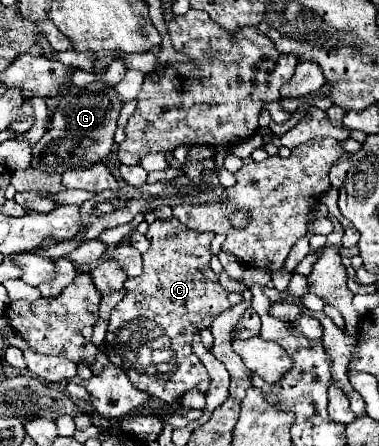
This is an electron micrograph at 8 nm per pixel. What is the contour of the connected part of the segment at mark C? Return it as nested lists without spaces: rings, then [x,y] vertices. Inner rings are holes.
[[[157,219],[153,225],[149,225],[147,239],[151,241],[151,247],[147,253],[143,253],[143,273],[137,277],[129,277],[125,281],[127,295],[117,303],[117,307],[111,311],[109,317],[109,329],[105,337],[105,353],[111,359],[111,363],[123,371],[127,371],[131,385],[139,391],[145,391],[151,397],[157,397],[171,405],[171,409],[179,415],[185,415],[189,409],[181,405],[181,397],[197,389],[201,393],[207,393],[211,379],[199,357],[193,353],[191,341],[199,327],[199,323],[207,317],[217,317],[221,311],[217,307],[231,307],[227,301],[227,293],[219,285],[219,277],[211,271],[209,261],[213,257],[209,245],[215,235],[211,233],[199,233],[189,227],[183,227],[177,219],[161,221]]]

